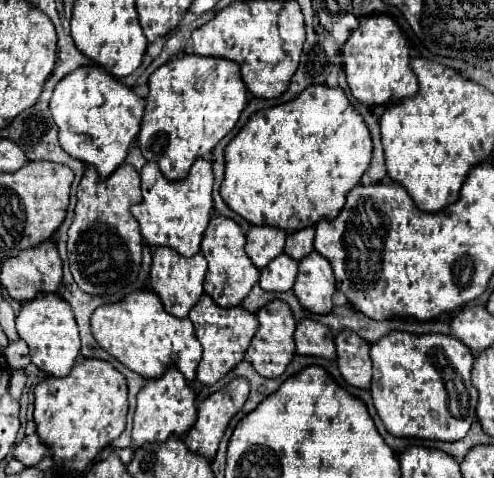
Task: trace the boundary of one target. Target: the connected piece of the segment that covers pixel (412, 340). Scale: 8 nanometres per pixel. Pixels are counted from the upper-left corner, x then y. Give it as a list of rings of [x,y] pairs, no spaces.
[[[393,331],[385,335],[379,343],[371,345],[373,359],[373,381],[371,395],[373,405],[387,429],[389,435],[395,437],[419,437],[433,441],[459,441],[467,435],[473,421],[477,421],[477,389],[471,383],[473,369],[473,353],[453,335],[429,333],[429,335],[411,335]]]

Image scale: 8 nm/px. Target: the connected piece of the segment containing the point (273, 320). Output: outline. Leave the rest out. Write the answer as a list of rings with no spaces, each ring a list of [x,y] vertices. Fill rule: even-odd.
[[[283,301],[267,303],[267,307],[263,307],[263,311],[257,313],[257,319],[259,319],[259,329],[251,341],[251,347],[247,349],[245,361],[249,361],[261,377],[275,379],[287,369],[287,365],[295,355],[295,343],[293,343],[295,319],[291,315],[291,309]]]

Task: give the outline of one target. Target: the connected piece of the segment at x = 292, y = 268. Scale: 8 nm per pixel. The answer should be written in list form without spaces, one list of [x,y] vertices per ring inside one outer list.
[[[285,253],[275,257],[265,269],[261,269],[259,285],[263,291],[289,291],[297,277],[297,263]]]

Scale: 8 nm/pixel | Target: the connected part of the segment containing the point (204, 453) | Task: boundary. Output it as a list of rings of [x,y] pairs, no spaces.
[[[235,379],[221,391],[203,399],[197,405],[197,421],[185,435],[187,449],[205,459],[213,459],[229,421],[241,411],[247,395],[249,383],[245,379]]]

